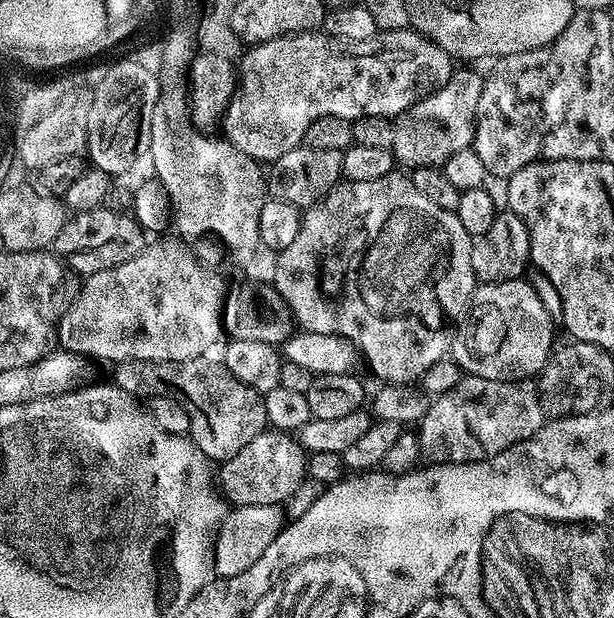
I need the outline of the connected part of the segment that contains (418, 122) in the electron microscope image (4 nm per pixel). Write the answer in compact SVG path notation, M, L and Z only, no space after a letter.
M457 67L446 86L395 117L396 130L391 150L393 157L405 164L405 169L443 166L450 154L458 154L458 150L472 147L472 139L476 136L476 115L485 82L485 77L479 76L472 68L475 67Z

